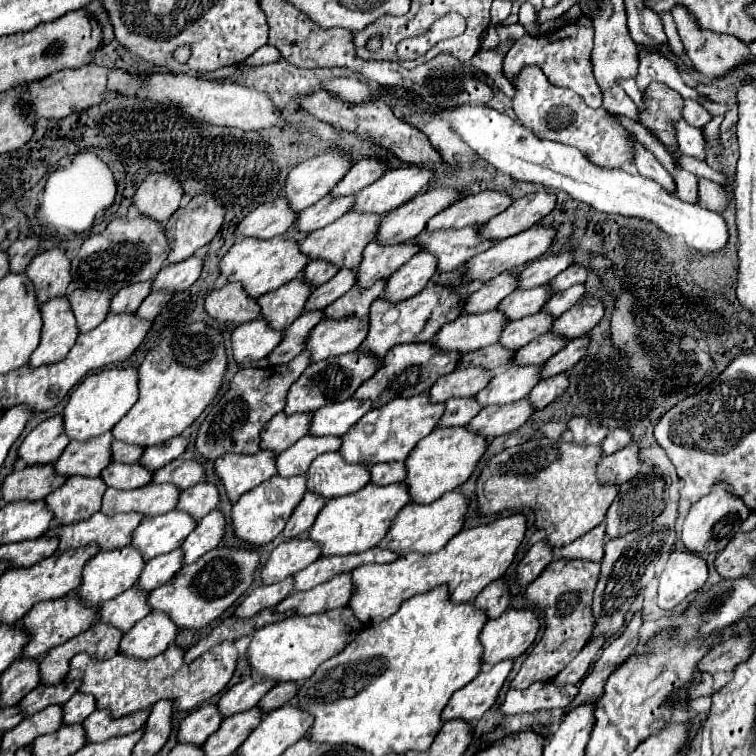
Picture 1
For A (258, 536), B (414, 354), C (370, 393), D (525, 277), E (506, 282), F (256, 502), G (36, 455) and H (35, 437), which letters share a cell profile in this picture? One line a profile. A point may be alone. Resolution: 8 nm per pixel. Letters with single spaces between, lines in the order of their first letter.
A F
B C
D
E
G H

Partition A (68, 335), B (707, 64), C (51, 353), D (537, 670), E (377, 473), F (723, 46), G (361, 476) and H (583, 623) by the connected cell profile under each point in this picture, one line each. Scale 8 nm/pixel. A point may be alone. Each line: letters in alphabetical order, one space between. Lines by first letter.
A C
B F
D H
E
G

